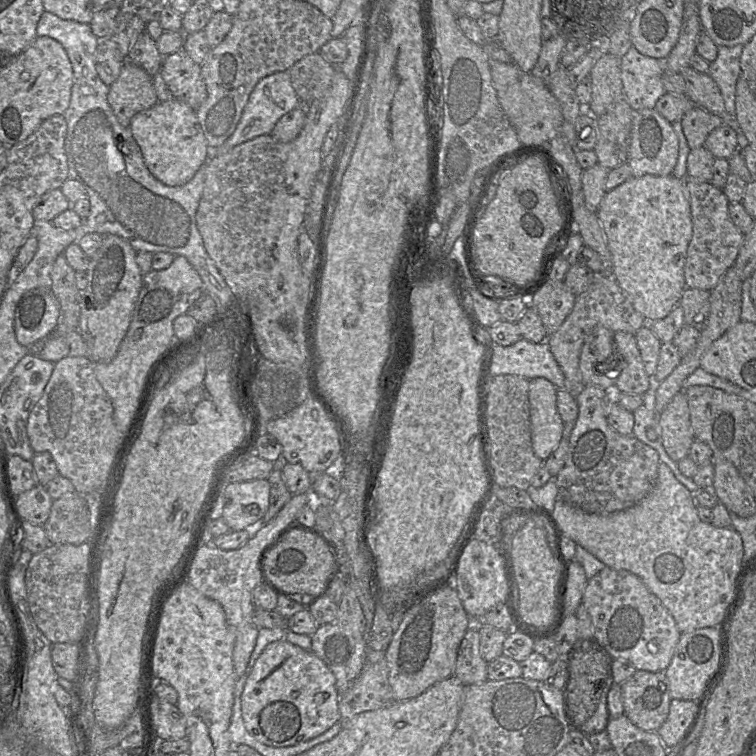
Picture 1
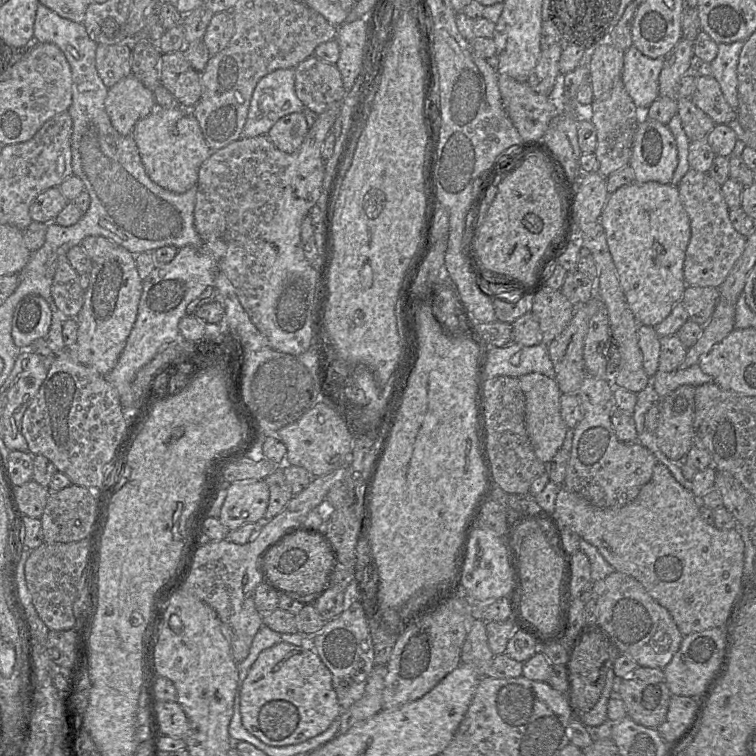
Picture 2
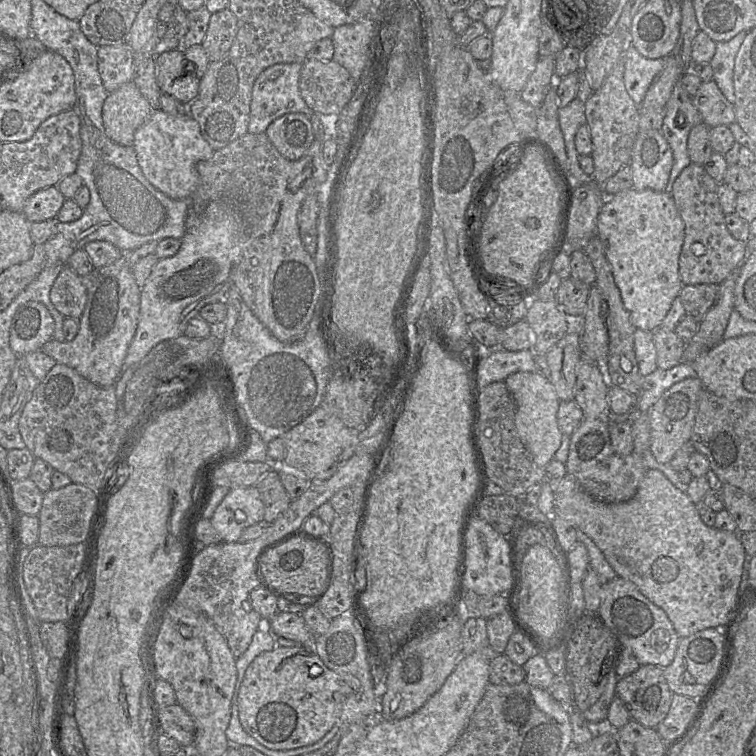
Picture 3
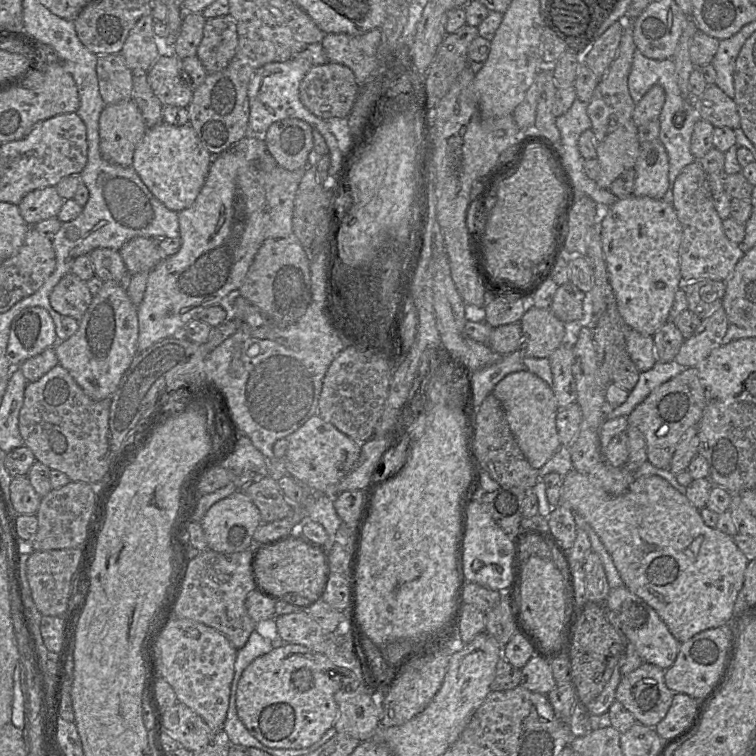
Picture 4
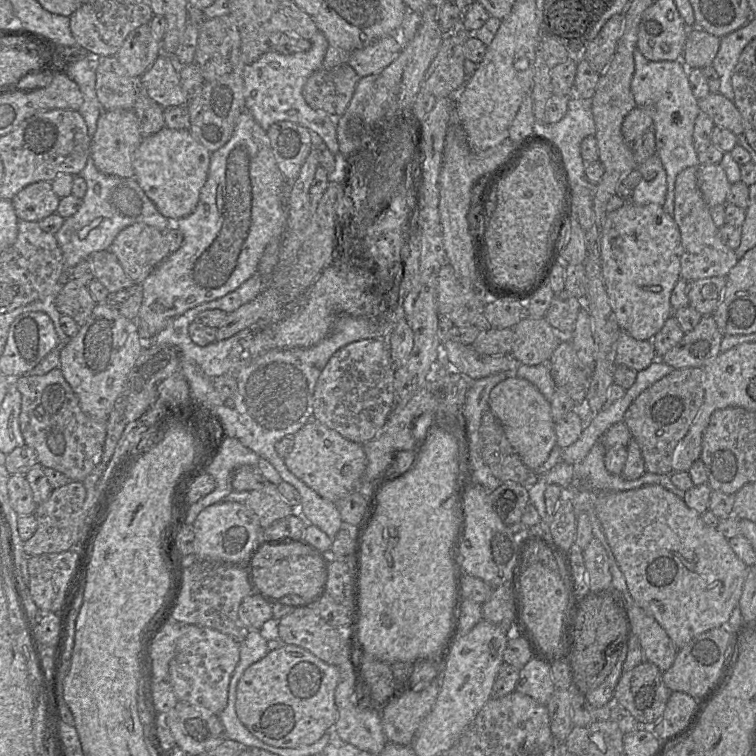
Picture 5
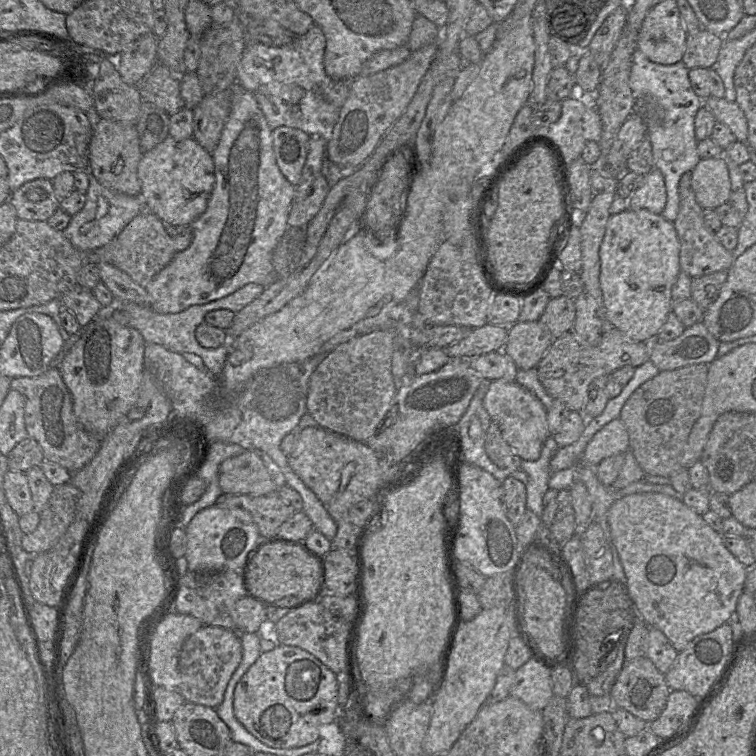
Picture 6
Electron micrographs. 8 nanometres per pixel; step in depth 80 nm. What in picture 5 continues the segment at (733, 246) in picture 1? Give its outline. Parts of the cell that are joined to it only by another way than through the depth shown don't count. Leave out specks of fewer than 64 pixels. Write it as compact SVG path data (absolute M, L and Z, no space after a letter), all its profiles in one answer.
M697 167L685 168L676 178L673 218L681 234L681 278L691 282L702 278L726 277L739 259L735 250L722 241L719 228L713 222L710 207L698 186Z

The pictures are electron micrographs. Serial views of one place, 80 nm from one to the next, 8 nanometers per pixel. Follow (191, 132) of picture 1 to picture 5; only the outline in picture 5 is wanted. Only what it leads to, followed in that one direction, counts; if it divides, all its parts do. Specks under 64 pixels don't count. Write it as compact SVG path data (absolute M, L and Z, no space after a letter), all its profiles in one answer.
M163 127L159 132L143 137L133 154L134 178L157 210L170 221L190 215L196 208L200 191L206 182L210 167L211 153L199 143L189 129L169 129Z

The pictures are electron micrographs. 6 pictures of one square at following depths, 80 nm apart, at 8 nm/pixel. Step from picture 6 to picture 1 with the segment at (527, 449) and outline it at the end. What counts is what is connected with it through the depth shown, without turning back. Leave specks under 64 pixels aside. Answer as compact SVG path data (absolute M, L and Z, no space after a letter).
M543 377L529 381L531 442L535 455L545 461L563 437L564 422L557 409L557 388Z

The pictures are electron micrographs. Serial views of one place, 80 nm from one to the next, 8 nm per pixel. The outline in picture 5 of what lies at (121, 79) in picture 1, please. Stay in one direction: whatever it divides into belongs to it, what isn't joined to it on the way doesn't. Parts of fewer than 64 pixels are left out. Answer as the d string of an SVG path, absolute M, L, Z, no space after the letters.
M134 110L102 111L97 121L95 134L91 137L90 157L97 170L103 174L121 178L134 177L133 154L142 138Z

